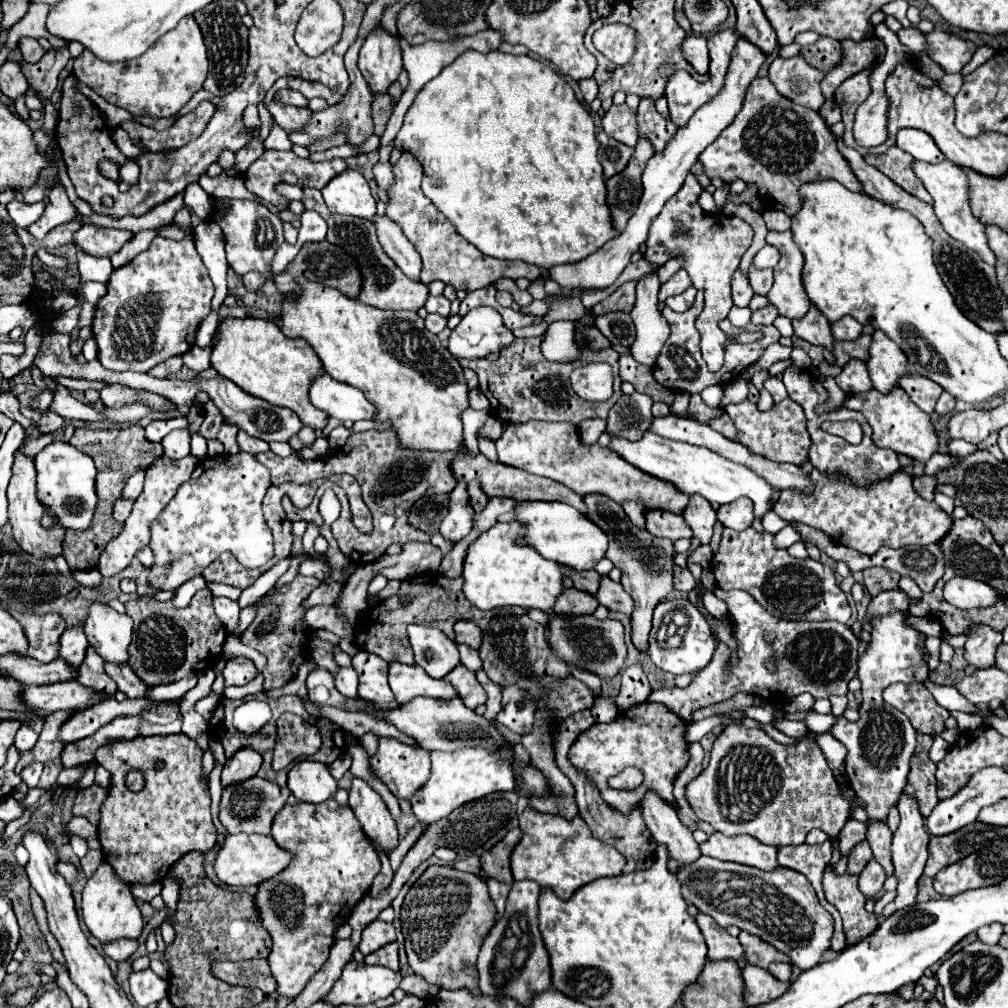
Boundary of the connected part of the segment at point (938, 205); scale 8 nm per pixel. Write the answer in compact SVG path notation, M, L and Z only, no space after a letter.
M913 160L913 172L923 182L925 190L931 194L933 206L935 206L935 214L937 214L939 222L943 224L945 232L951 238L955 238L961 244L965 244L967 248L975 250L987 264L995 264L995 254L991 252L991 248L987 244L985 226L971 214L969 198L967 198L967 176L959 170L959 166L951 164L949 160L945 160L941 164L927 164L927 162L921 162L921 160Z

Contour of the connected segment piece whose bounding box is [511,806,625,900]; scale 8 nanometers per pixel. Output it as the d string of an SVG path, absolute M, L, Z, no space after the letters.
M527 806L519 816L523 832L519 844L511 852L511 872L515 880L535 880L543 888L551 888L561 900L567 900L579 886L603 876L617 876L625 866L625 858L609 844L591 836L583 818L563 820L561 816L547 816Z

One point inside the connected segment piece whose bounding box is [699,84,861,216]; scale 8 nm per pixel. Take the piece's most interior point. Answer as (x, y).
(773, 144)

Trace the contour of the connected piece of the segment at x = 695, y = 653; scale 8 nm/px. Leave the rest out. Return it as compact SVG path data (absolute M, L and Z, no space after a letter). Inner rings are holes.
M663 600L663 602L659 602L655 606L655 612L653 612L653 628L651 628L651 634L649 634L649 656L651 656L653 664L659 666L661 670L667 670L671 674L685 674L685 672L701 670L701 668L705 668L709 664L715 646L717 646L717 642L715 642L715 638L713 638L713 634L709 630L707 620L701 616L701 612L689 600ZM675 608L683 608L689 614L689 624L687 624L687 632L683 636L683 644L679 648L675 648L675 650L665 650L665 648L659 646L655 634L657 634L659 626L661 626L661 618L665 616L665 612L675 610Z

